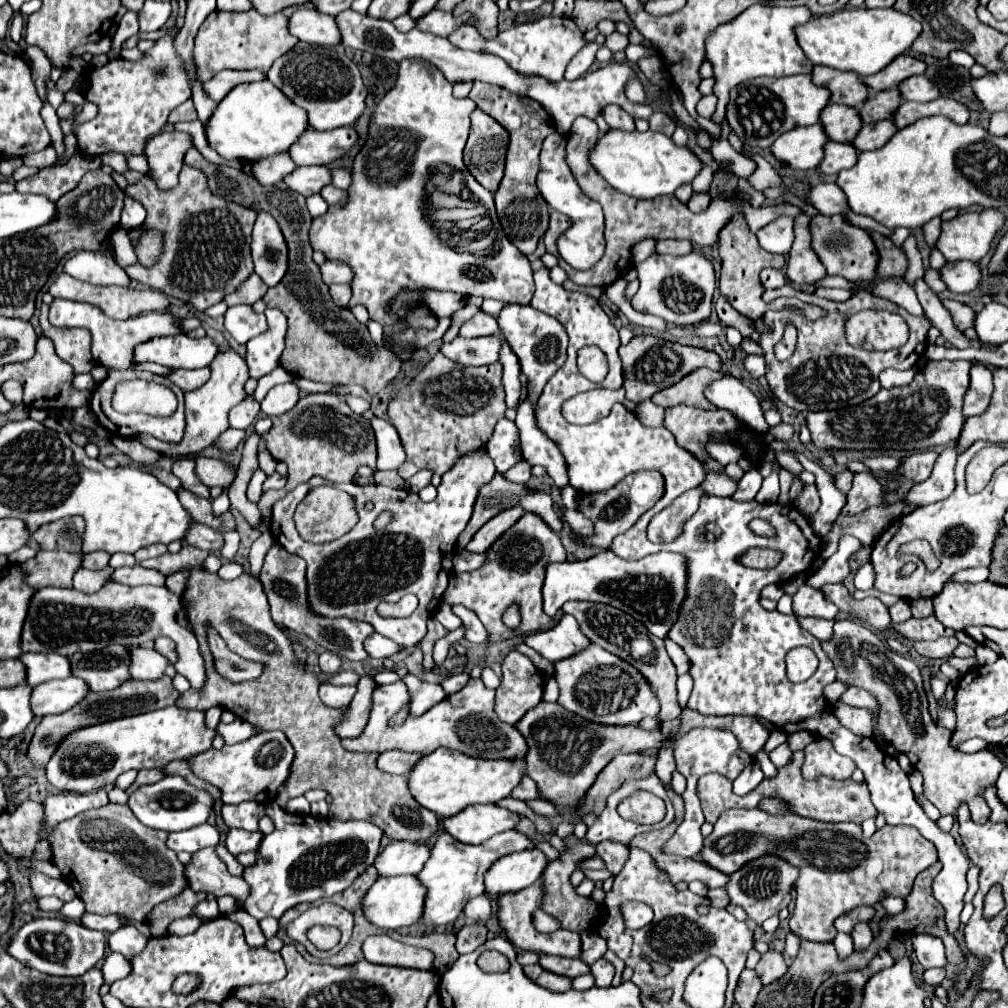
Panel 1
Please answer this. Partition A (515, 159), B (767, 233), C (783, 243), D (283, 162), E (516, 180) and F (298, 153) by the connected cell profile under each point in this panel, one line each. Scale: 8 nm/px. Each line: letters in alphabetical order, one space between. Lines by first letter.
A E
B C
D
F

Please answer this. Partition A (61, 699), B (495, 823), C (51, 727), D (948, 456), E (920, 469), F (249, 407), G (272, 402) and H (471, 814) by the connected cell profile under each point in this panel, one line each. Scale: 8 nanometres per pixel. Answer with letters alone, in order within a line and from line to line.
A
B H
C
D
E
F
G

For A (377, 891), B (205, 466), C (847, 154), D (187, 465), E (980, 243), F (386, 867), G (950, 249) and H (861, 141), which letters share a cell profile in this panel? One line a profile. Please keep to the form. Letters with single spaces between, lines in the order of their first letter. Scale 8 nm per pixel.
A
B
C
D
E G
F
H

